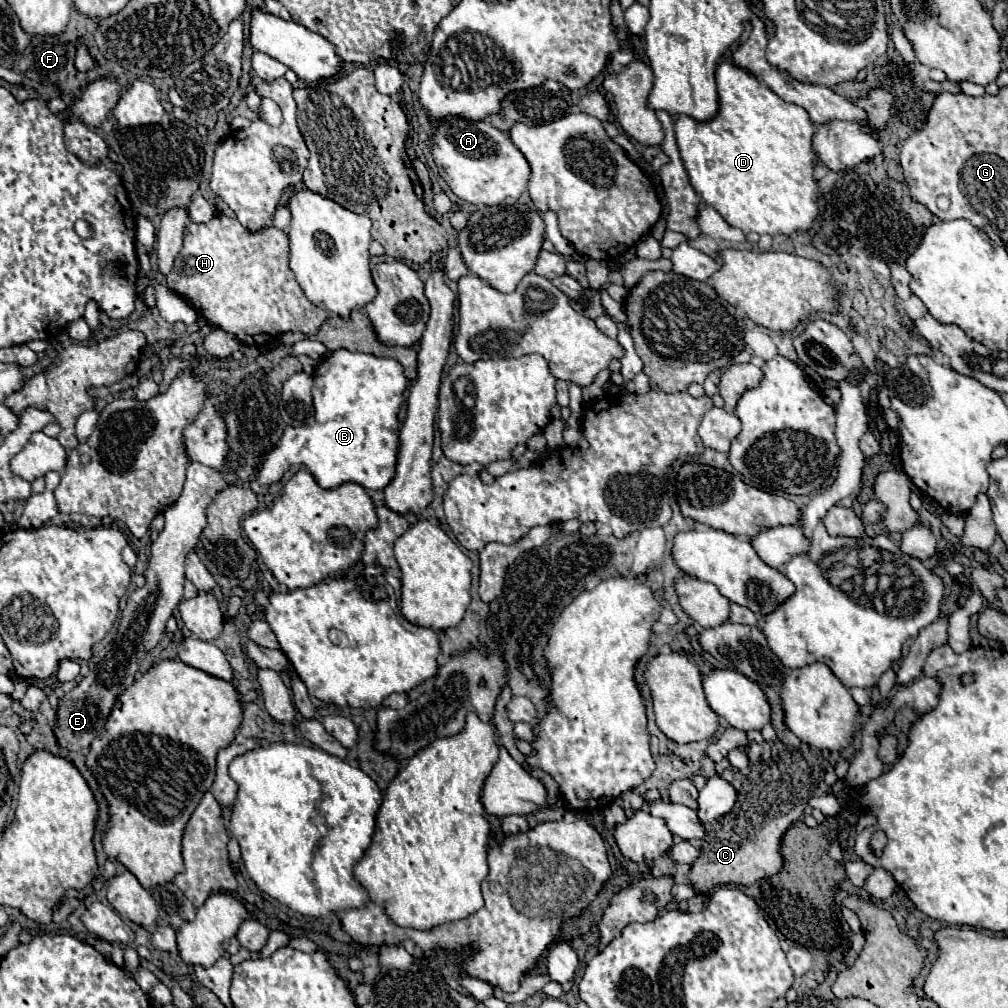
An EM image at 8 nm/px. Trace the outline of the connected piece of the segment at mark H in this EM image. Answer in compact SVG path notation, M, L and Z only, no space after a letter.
M223 214L207 224L189 222L183 248L173 264L173 290L195 304L211 326L237 336L245 346L263 346L283 332L315 336L327 320L327 312L305 298L285 266L287 248L287 234L277 228L249 232L237 218Z

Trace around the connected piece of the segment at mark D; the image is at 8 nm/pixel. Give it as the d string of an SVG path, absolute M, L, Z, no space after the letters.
M719 62L715 78L719 110L711 120L697 122L685 114L673 120L679 154L693 190L731 226L741 228L745 234L791 234L811 228L817 216L817 182L813 180L815 152L811 148L815 128L811 126L809 114L801 106L781 100L769 86L763 88L751 72L737 64Z

